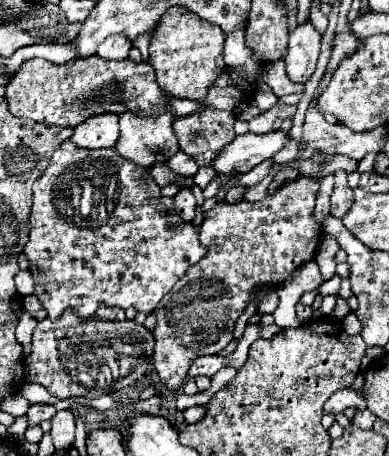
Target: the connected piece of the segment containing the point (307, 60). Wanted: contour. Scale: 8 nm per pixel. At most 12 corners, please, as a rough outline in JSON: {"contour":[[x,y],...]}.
{"contour":[[310,19],[290,33],[286,73],[312,77],[322,35]]}

